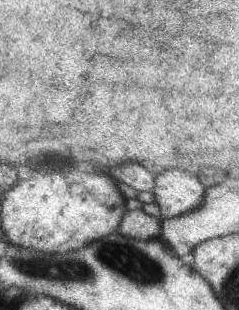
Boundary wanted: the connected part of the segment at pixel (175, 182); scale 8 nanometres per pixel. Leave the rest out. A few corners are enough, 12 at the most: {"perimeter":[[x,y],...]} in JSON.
{"perimeter":[[172,168],[156,174],[163,220],[196,210],[206,187]]}

